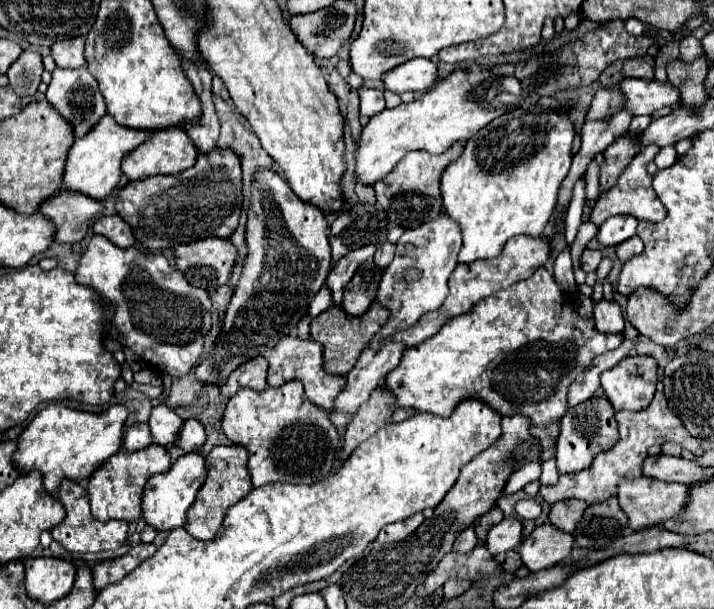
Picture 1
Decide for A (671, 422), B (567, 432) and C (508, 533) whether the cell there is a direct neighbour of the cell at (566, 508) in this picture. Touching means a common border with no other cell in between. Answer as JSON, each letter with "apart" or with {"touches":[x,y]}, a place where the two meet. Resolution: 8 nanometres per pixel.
{"A":{"touches":[572,497]},"B":"apart","C":"apart"}

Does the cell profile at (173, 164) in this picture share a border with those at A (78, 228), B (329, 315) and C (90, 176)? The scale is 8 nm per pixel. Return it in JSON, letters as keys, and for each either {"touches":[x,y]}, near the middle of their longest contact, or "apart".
{"A":"apart","B":"apart","C":{"touches":[131,151]}}

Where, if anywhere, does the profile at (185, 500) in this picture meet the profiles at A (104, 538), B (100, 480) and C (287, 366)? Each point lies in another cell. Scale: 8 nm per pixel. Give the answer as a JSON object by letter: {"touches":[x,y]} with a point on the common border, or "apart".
{"A":"apart","B":{"touches":[145,486]},"C":"apart"}

